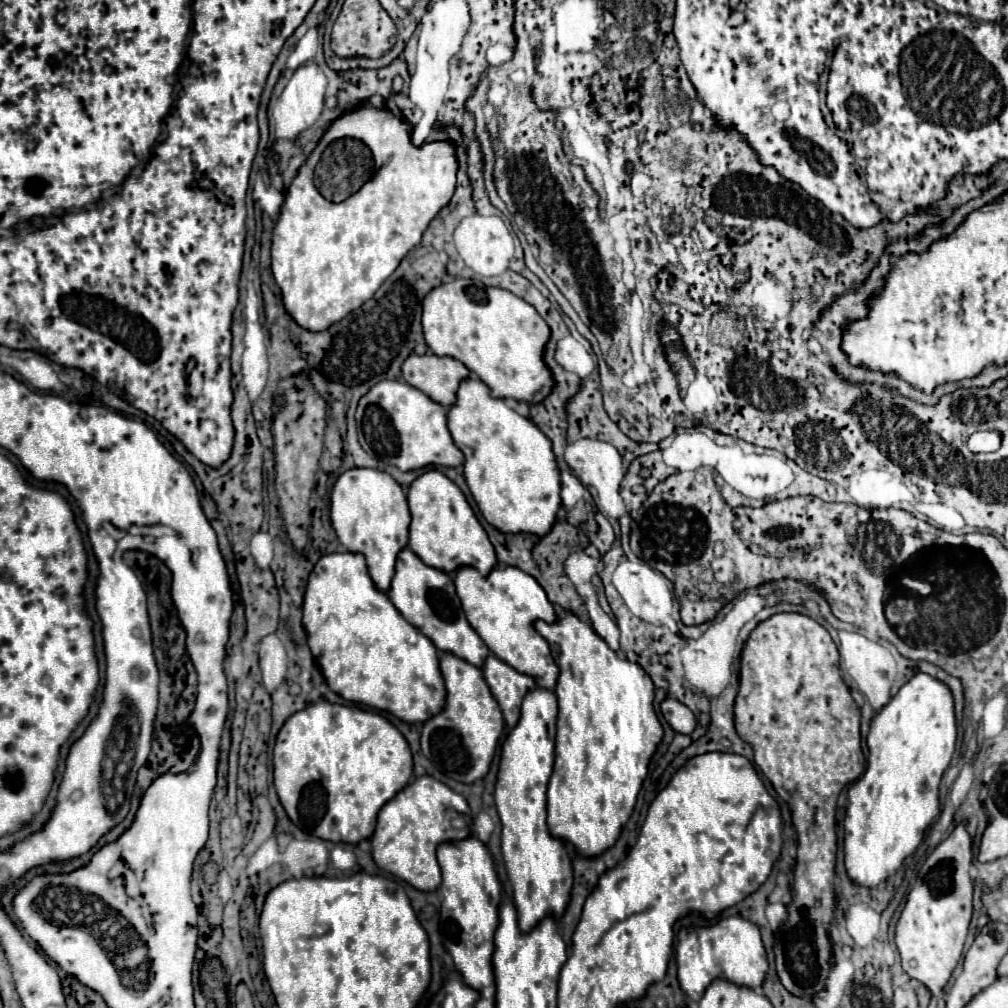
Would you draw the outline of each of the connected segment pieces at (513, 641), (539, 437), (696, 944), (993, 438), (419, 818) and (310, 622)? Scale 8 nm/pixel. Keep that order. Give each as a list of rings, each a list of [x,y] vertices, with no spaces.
[[[461,566],[455,572],[455,588],[469,624],[487,644],[491,654],[511,664],[511,668],[515,668],[517,672],[531,676],[539,688],[553,690],[557,684],[559,668],[551,658],[549,644],[535,632],[533,622],[553,622],[555,610],[537,580],[515,566],[495,566],[489,576],[481,576],[473,566]]]
[[[469,376],[459,384],[457,398],[447,410],[447,426],[455,444],[465,454],[465,480],[485,520],[501,532],[531,532],[543,536],[543,532],[555,522],[561,506],[561,480],[551,440],[529,418],[511,410],[501,398],[493,398],[487,384],[475,376]]]
[[[741,916],[721,918],[715,922],[715,926],[681,928],[677,936],[675,956],[677,956],[679,984],[683,992],[689,994],[695,1002],[701,1000],[707,984],[711,984],[715,976],[727,976],[727,980],[735,980],[735,984],[759,988],[767,972],[767,954],[761,942],[759,928]]]
[[[977,432],[969,438],[969,450],[973,454],[979,454],[979,452],[995,452],[999,448],[1001,440],[999,440],[999,434],[993,434],[993,432]]]
[[[421,776],[395,794],[379,812],[377,828],[371,836],[375,864],[409,882],[417,890],[431,892],[441,884],[441,870],[435,858],[439,842],[461,840],[471,832],[471,810],[467,800],[433,776]]]
[[[333,552],[333,554],[325,554],[325,556],[319,558],[319,562],[315,564],[315,568],[309,574],[309,582],[307,582],[305,596],[303,596],[303,626],[305,626],[307,636],[309,636],[309,648],[311,648],[313,656],[315,656],[315,660],[317,660],[323,676],[325,676],[329,688],[333,692],[337,692],[339,696],[343,696],[345,700],[367,704],[371,708],[391,712],[391,714],[395,714],[397,718],[401,718],[405,722],[423,722],[423,720],[427,720],[427,716],[435,716],[435,712],[439,712],[439,708],[443,708],[445,688],[443,688],[443,678],[441,678],[441,672],[439,672],[439,652],[437,652],[437,648],[433,646],[431,640],[427,640],[427,636],[423,636],[423,632],[419,632],[413,624],[409,624],[399,614],[399,610],[391,604],[391,600],[389,600],[389,596],[385,592],[375,588],[371,576],[367,572],[363,554],[359,554],[359,552]]]

